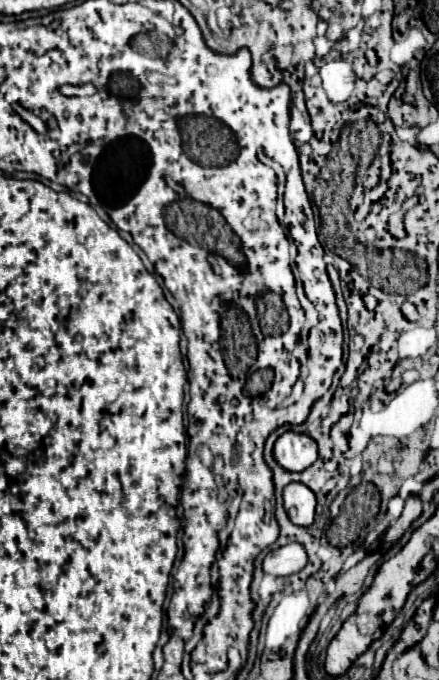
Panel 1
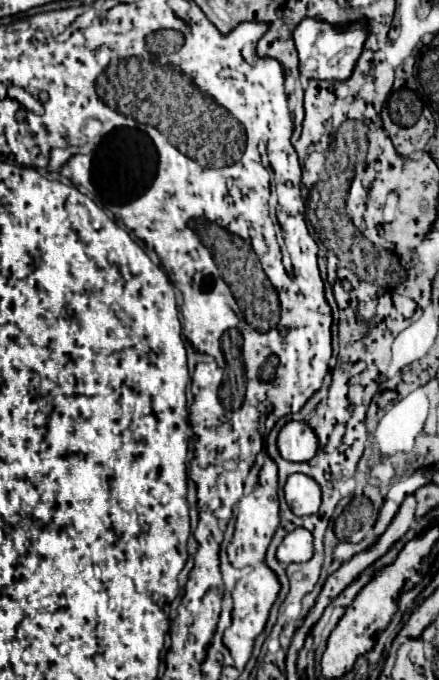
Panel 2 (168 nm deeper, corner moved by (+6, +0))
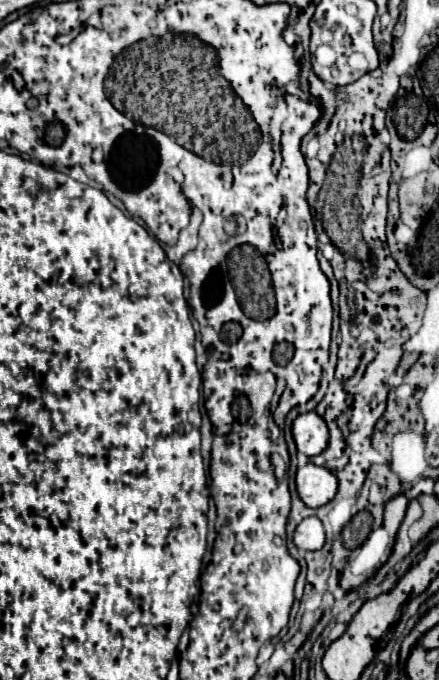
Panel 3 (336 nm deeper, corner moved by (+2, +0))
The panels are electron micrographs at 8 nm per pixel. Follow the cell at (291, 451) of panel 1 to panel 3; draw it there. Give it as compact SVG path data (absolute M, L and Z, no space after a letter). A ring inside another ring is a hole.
M316 412L300 414L292 424L292 438L296 448L304 456L320 454L328 444L328 428L326 422Z

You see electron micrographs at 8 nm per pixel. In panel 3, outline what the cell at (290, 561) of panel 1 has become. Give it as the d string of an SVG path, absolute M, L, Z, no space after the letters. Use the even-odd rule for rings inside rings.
M316 516L302 520L294 532L294 544L298 550L322 550L324 546L324 528Z

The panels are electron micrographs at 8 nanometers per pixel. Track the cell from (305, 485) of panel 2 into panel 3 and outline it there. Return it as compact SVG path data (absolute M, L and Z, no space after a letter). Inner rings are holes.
M312 462L298 468L296 472L298 496L308 508L320 508L328 504L336 494L336 486L338 486L336 476L330 470L316 466Z

